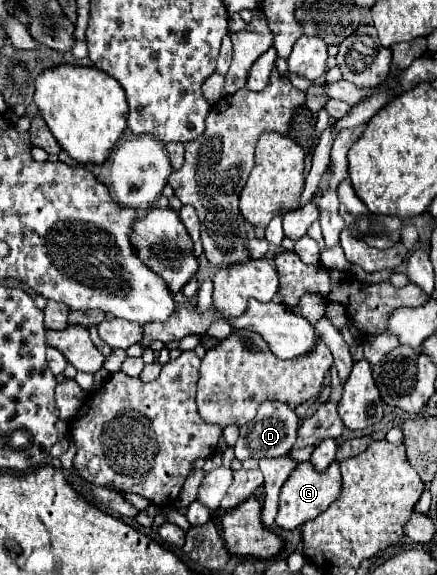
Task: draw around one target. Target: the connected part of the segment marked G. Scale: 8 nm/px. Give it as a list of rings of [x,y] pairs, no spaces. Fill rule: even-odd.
[[[304,461],[300,463],[292,475],[288,477],[288,481],[284,483],[282,491],[280,491],[280,503],[278,503],[278,513],[274,523],[282,529],[296,529],[298,525],[318,517],[322,511],[326,511],[340,495],[342,489],[342,479],[340,479],[340,465],[334,461],[324,473],[314,471],[312,463]]]

